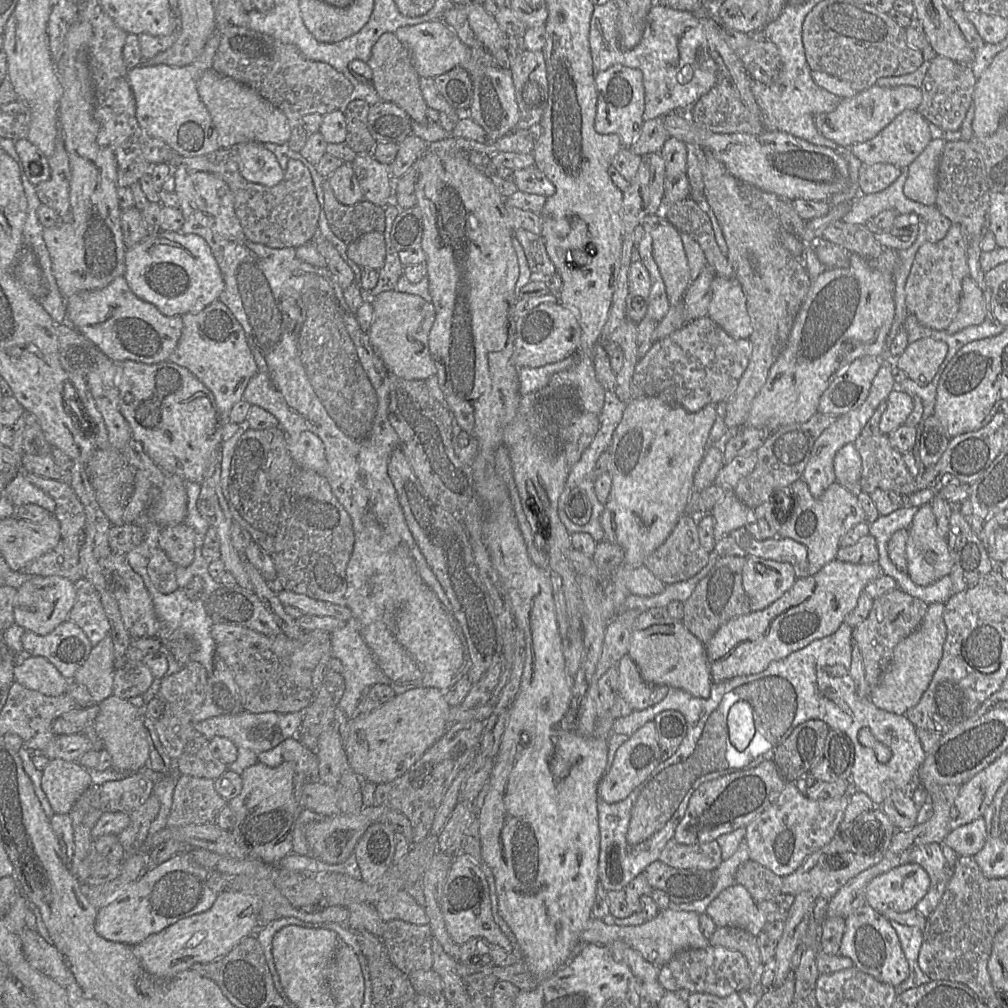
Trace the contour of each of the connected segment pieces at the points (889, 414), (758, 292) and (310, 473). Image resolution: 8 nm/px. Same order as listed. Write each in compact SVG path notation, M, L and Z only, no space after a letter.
M893 389L886 402L887 408L880 419L879 429L882 434L888 435L904 425L914 407L912 396L901 390Z
M707 150L704 151L702 176L705 199L709 209L713 211L721 226L728 246L727 258L733 268L735 279L740 283L745 294L747 311L752 326L752 332L748 338L751 344L748 366L736 389L724 402L724 422L727 428L733 431L744 425L751 404L765 384L771 366L786 347L797 313L811 287L811 279L802 261L793 256L779 240L781 223L778 214L778 203L781 198L737 179L727 171L723 163L712 153Z
M285 444L285 448L286 448L286 450L287 450L287 452L288 452L288 454L289 454L289 456L290 456L290 458L291 458L291 459L292 459L292 461L293 461L293 462L294 462L294 463L295 463L295 464L296 464L296 465L297 465L297 466L298 466L298 469L295 469L295 474L292 474L292 475L291 475L291 477L290 477L290 481L289 481L289 486L288 486L288 487L287 487L287 490L286 490L286 492L285 492L285 495L284 495L284 500L283 500L283 505L282 505L282 508L281 508L281 512L280 512L280 517L279 517L279 524L278 524L278 529L277 529L277 532L276 532L276 534L275 534L275 536L274 536L274 548L273 548L273 551L272 551L272 553L271 553L271 555L270 555L270 556L271 556L271 559L272 559L272 561L273 561L273 563L274 563L274 566L275 566L275 570L276 570L276 574L277 574L277 578L276 578L276 579L277 579L277 580L278 580L278 582L279 582L279 583L280 583L280 585L281 585L281 587L282 587L282 589L285 589L285 590L288 590L288 591L293 591L293 592L295 592L295 593L298 593L298 594L304 594L304 595L307 595L307 596L308 596L308 597L310 597L310 598L313 598L313 599L317 599L317 600L320 600L320 601L326 601L326 602L330 602L330 603L333 603L333 604L336 604L336 605L340 605L340 606L346 606L346 587L347 587L347 583L346 583L346 566L347 566L347 563L348 563L348 560L349 560L349 558L350 558L350 555L351 555L351 553L352 553L352 551L353 551L353 546L354 546L354 532L353 532L353 528L352 528L352 521L351 521L351 518L350 518L350 516L349 516L349 514L348 514L348 513L347 513L347 512L346 512L346 510L345 510L345 509L344 509L344 508L343 508L343 506L342 506L342 505L341 505L341 504L340 504L340 503L339 503L339 502L338 502L338 500L337 500L337 499L336 499L336 497L335 497L335 496L334 496L334 494L333 494L333 493L332 493L332 491L331 491L331 488L330 488L330 485L329 485L329 483L328 483L328 481L327 481L327 479L326 479L326 478L325 478L325 477L324 477L324 476L323 476L323 475L322 475L322 474L319 474L319 473L317 473L317 472L315 472L315 471L313 471L313 470L311 470L311 469L308 469L308 468L305 468L305 467L302 467L302 466L300 466L300 465L299 465L299 464L297 464L297 463L296 463L296 462L295 462L295 461L294 461L294 460L293 460L293 458L292 458L292 457L291 457L291 455L290 455L290 453L289 453L289 450L288 450L288 447L287 447L287 444Z

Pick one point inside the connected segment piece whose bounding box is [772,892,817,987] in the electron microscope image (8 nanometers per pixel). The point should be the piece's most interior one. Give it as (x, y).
(796, 924)

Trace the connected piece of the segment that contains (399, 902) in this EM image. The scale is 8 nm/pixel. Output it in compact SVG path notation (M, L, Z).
M406 890L381 899L374 906L385 923L396 919L415 925L428 925L429 923L424 907L420 906Z

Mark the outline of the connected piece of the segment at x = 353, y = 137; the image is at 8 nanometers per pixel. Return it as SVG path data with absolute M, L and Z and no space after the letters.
M364 100L350 102L344 111L346 118L345 142L357 154L372 154L377 143L368 128L368 113L371 105Z

